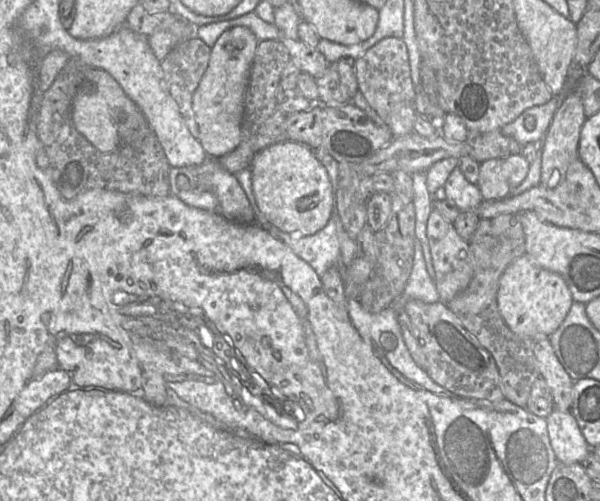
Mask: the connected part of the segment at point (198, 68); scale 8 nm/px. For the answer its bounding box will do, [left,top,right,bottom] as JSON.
[160,36,211,139]

